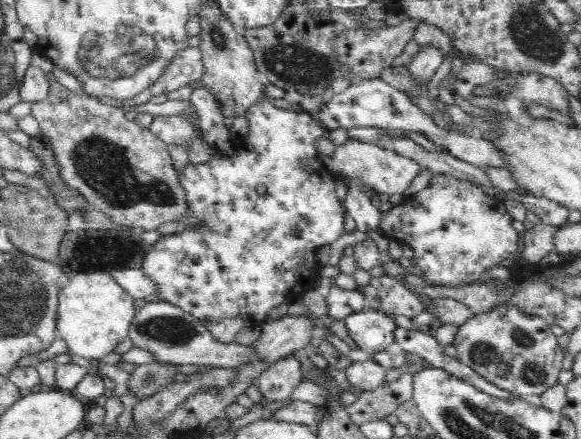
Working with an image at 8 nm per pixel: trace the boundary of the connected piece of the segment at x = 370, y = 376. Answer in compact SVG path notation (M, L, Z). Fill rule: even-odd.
M371 357L367 361L353 362L344 369L347 383L355 391L373 391L385 381L385 366L379 365Z

